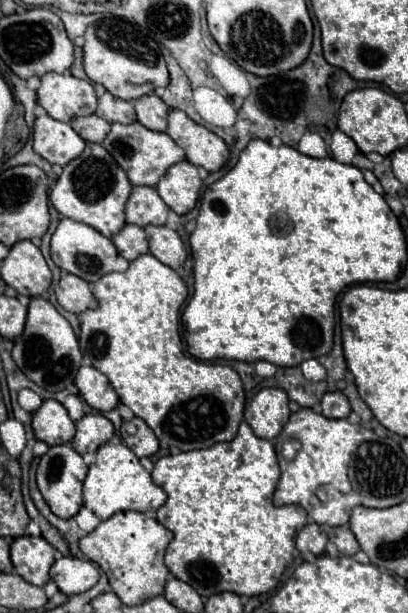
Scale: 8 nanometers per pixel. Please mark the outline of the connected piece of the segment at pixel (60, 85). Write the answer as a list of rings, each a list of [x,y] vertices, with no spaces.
[[[69,72],[45,74],[41,78],[37,98],[45,112],[61,122],[71,122],[97,110],[97,96],[93,86],[87,80],[79,80]]]

